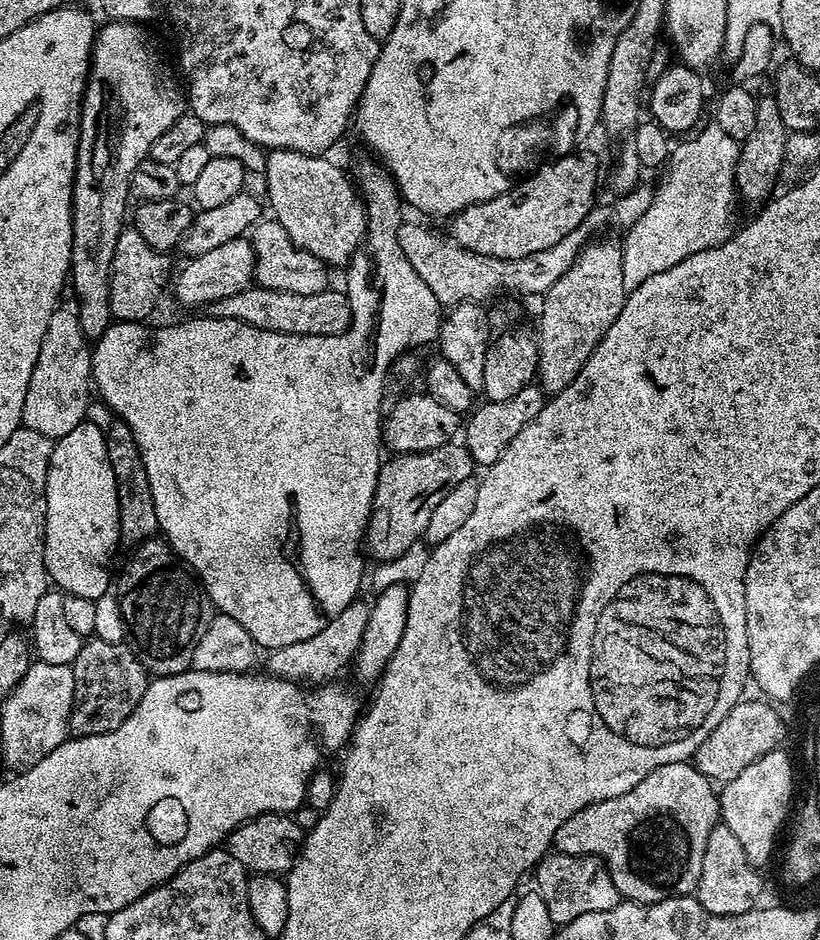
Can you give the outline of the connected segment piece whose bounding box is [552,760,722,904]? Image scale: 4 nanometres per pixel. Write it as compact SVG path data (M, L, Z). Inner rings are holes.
M679 760L666 766L658 766L626 794L618 798L606 798L578 810L558 826L552 843L556 852L571 856L597 856L608 865L608 873L614 878L621 897L639 904L662 902L671 896L691 896L702 878L702 858L706 854L706 838L710 830L721 823L720 797L713 781L696 769L695 763Z

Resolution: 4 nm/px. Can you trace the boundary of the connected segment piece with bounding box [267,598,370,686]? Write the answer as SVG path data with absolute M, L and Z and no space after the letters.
M360 598L353 600L346 610L342 610L342 614L338 614L338 618L334 618L334 622L330 622L330 626L318 630L314 638L306 638L306 642L294 642L294 646L271 649L267 653L267 671L279 677L286 673L287 679L295 680L301 686L319 686L335 681L339 677L336 675L355 661L362 646L362 634L366 634L366 622L370 618L370 607L362 601Z

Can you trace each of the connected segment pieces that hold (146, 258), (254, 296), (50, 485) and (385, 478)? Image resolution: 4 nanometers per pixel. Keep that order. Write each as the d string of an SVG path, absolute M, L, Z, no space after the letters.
M126 226L118 234L118 246L114 246L114 262L110 274L110 310L120 322L144 322L156 308L164 287L169 287L168 259L163 252L154 250L142 239L142 234L131 226Z
M250 286L230 298L207 305L209 316L241 320L255 328L294 336L337 336L352 321L350 302L343 291L325 290L318 294L290 294L259 286Z
M85 422L70 434L61 436L52 446L46 474L46 518L44 519L44 565L49 581L59 591L78 598L98 601L109 595L112 584L112 555L120 539L120 515L118 514L118 490L114 482L114 470L110 458L106 458L106 432L103 427Z
M460 442L443 444L426 452L396 454L388 459L381 463L368 527L364 529L367 555L372 555L376 562L396 559L410 546L421 542L438 502L442 502L458 482L473 479L475 472L472 471L478 468Z

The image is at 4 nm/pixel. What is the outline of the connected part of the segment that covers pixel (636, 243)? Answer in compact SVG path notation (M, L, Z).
M715 126L704 128L693 140L684 138L680 145L671 149L663 169L664 177L660 185L655 185L652 194L652 205L631 224L623 233L622 247L622 286L625 293L633 292L646 278L654 278L654 274L662 274L662 270L670 270L670 266L678 266L690 254L698 254L707 248L716 248L734 231L732 215L736 212L736 159L740 153L740 144L730 138L722 129Z

